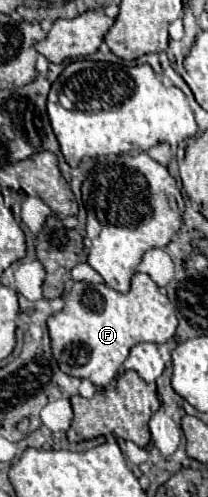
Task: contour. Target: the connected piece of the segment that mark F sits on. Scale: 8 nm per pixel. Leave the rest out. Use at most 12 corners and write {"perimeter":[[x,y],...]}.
{"perimeter":[[146,274],[76,282],[48,318],[62,372],[108,386],[132,346],[175,337]]}

